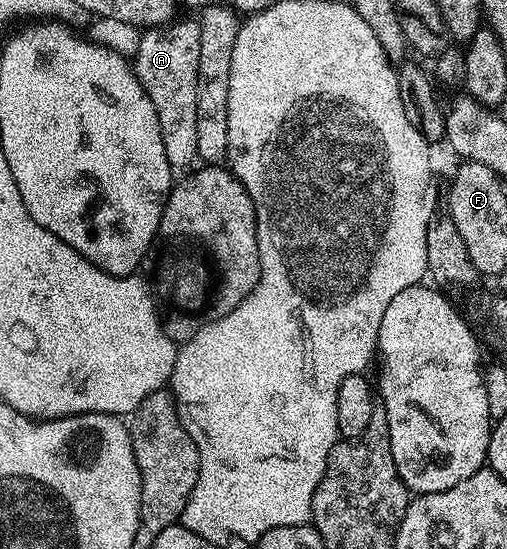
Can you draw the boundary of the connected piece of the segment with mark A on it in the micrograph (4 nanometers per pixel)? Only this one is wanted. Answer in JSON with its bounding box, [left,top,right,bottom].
[131,23,198,171]

